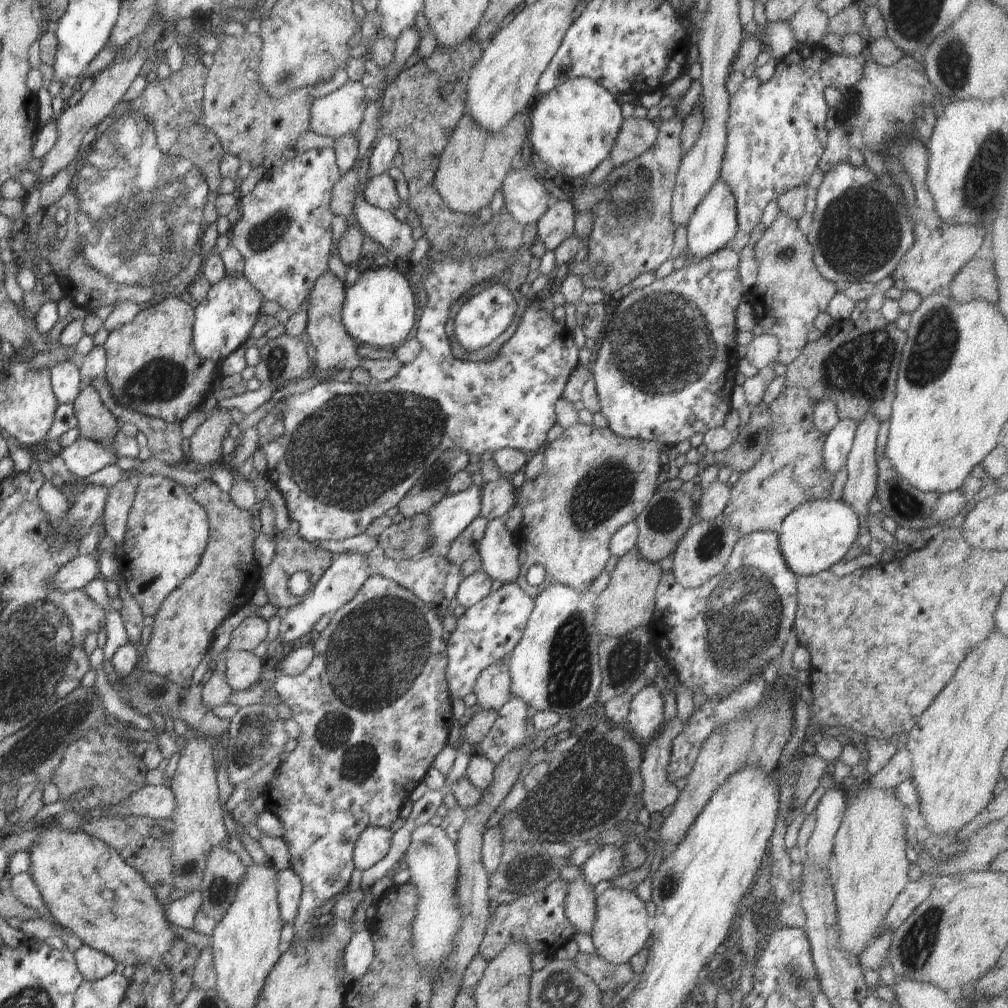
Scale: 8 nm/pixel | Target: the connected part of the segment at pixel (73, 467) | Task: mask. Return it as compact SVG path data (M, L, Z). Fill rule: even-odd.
M80 436L68 448L62 448L59 456L70 474L78 478L90 476L118 462L116 456L110 454L100 443L84 436Z

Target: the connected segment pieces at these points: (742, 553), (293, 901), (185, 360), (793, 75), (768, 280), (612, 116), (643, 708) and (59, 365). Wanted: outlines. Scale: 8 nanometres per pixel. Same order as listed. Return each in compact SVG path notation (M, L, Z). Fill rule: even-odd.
M768 531L752 532L736 542L726 569L720 572L718 576L712 578L712 580L708 580L708 582L704 582L704 584L700 584L700 586L696 588L685 589L676 582L676 578L674 578L674 574L672 574L671 571L663 572L663 576L656 589L654 614L652 614L652 620L650 621L650 626L648 626L648 629L652 632L651 643L655 645L664 660L674 666L677 677L680 678L681 682L684 682L690 690L694 692L699 688L706 694L708 699L723 697L736 685L750 680L750 675L762 673L763 667L766 667L770 660L773 659L776 663L779 662L782 649L785 646L790 630L792 630L795 624L797 611L797 578L798 577L792 573L792 570L786 566L784 558L782 558L780 544L778 544L778 535Z
M292 869L276 872L276 898L278 898L280 920L284 925L296 917L302 894L302 884L296 872Z
M179 297L159 299L150 306L142 307L132 322L109 332L103 348L107 358L104 380L116 400L126 410L161 419L168 424L181 423L193 410L198 410L213 387L213 377L219 363L200 357L193 344L194 309Z
M800 44L776 64L776 74L770 80L760 82L756 76L751 76L735 94L730 94L726 147L720 177L734 196L739 230L751 234L754 227L761 223L769 202L778 200L792 188L807 187L810 176L818 168L818 162L824 153L829 132L826 130L826 121L830 108L826 103L824 90L837 83L842 95L848 95L860 82L866 61L864 55L854 58L844 53L833 54L819 46Z
M779 212L772 226L755 241L755 245L758 278L744 298L754 310L758 332L774 336L780 346L776 360L766 366L770 380L777 363L788 366L800 356L809 343L808 333L815 328L815 318L828 312L828 306L838 292L837 285L824 278L816 268L812 244L790 216Z
M576 78L556 86L552 92L538 97L534 102L530 116L530 140L534 152L551 170L562 174L566 180L591 174L597 166L610 156L610 150L616 144L618 132L622 128L624 117L616 96L605 90L600 84L588 78Z
M658 685L641 688L631 700L627 722L630 732L643 745L660 732L664 723L664 700Z
M72 359L55 362L50 368L50 382L59 404L73 403L81 392L79 365Z

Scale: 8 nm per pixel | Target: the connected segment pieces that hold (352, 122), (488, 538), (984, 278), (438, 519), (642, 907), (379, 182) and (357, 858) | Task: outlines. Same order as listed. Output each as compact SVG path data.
M347 81L342 88L316 99L310 106L310 130L320 136L338 139L355 134L362 126L368 106L363 82Z
M504 519L488 521L477 553L477 558L482 561L481 571L486 572L492 581L500 580L503 584L517 582L525 569L520 568L519 554Z
M986 258L970 260L946 292L958 304L972 300L986 300L990 306L997 304L999 291L993 262Z
M472 485L457 494L447 494L428 510L432 544L426 548L450 546L480 515L480 488Z
M610 887L595 898L596 912L591 930L595 952L612 964L628 962L634 954L645 948L646 938L651 934L651 919L645 902L634 891Z
M387 173L368 180L364 190L364 199L372 207L388 212L394 212L401 204L396 184Z
M380 826L366 828L356 840L353 851L354 868L366 871L381 862L388 855L392 836L390 829Z

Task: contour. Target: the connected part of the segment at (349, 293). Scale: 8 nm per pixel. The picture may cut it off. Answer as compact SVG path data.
M393 264L359 273L360 278L345 288L346 298L342 306L344 327L358 344L394 350L408 339L415 323L416 302L411 284L393 268Z

